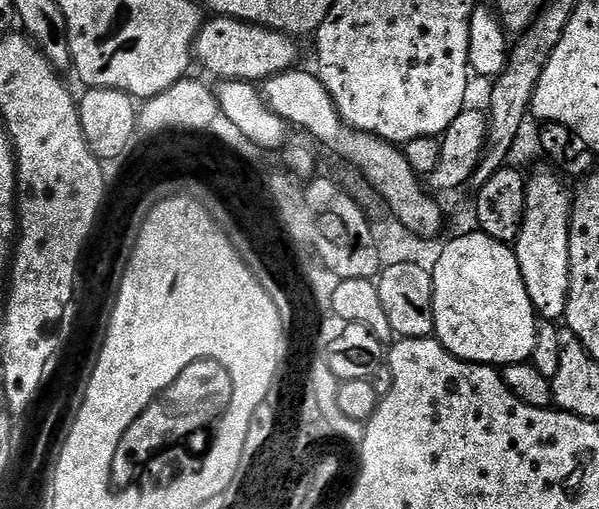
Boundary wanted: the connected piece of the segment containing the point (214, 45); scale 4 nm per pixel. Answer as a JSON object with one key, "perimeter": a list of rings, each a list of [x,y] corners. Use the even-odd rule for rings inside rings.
{"perimeter":[[[212,17],[200,28],[194,48],[194,59],[220,81],[243,79],[253,85],[274,77],[283,71],[291,71],[296,63],[297,40],[268,27],[244,23],[240,19]]]}

